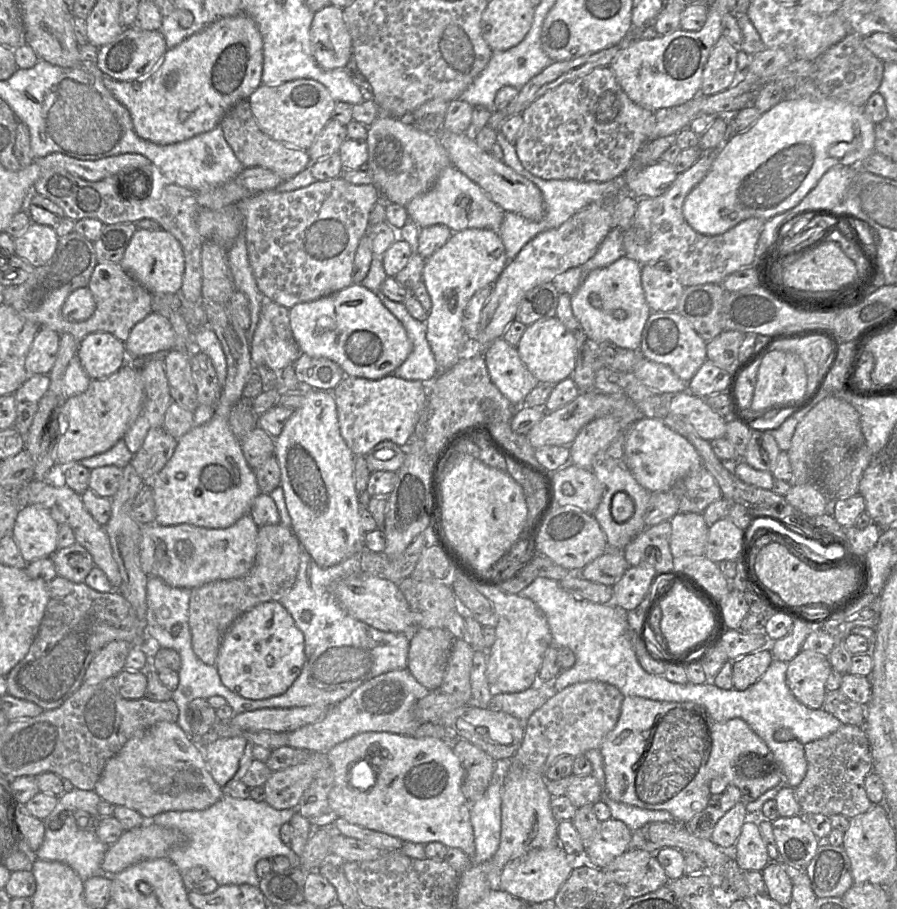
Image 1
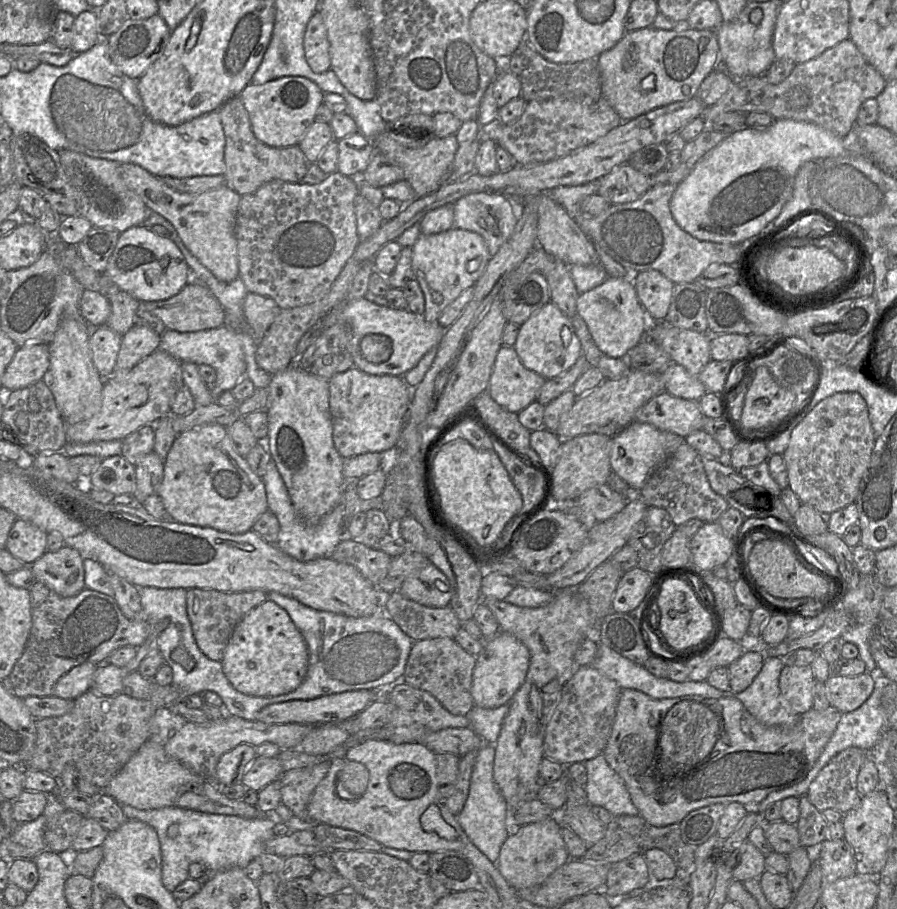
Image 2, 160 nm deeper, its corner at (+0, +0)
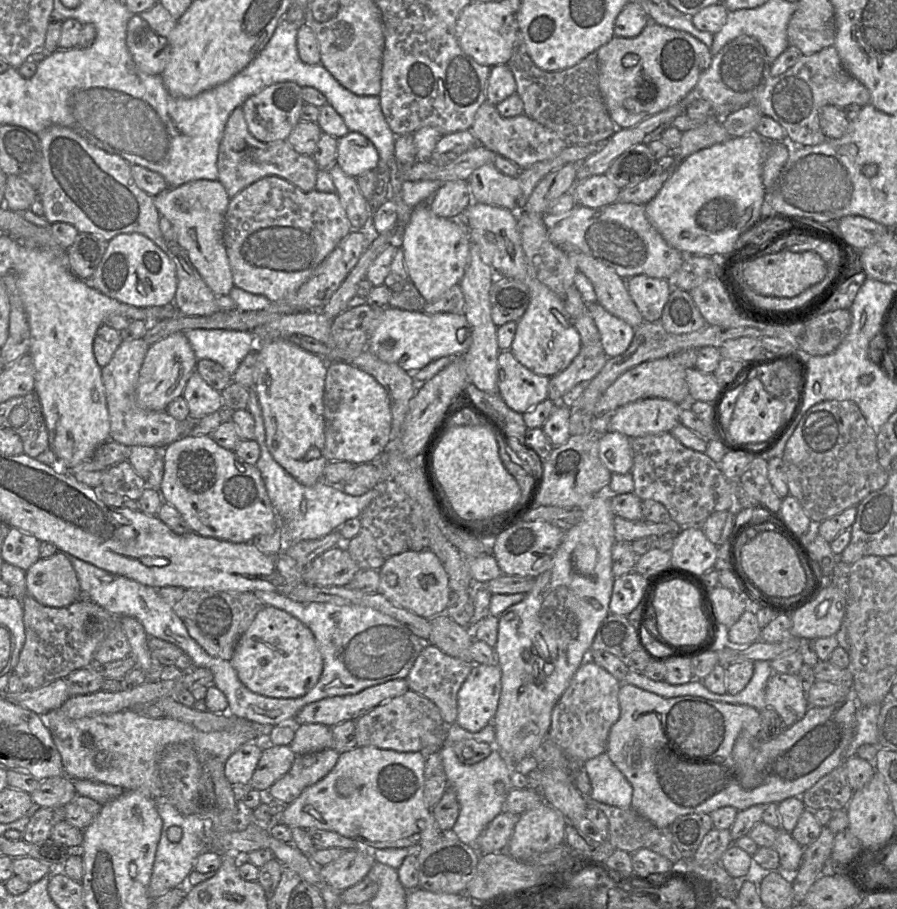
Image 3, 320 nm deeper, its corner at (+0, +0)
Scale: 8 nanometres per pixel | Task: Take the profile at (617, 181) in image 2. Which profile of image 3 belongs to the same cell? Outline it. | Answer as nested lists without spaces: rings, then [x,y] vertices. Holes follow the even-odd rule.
[[[601,174],[576,182],[568,193],[573,195],[578,206],[598,208],[615,203],[620,190],[606,174]]]

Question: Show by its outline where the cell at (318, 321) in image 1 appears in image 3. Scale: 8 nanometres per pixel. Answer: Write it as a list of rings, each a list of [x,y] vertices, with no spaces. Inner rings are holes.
[[[394,307],[383,310],[383,318],[368,341],[368,350],[387,363],[395,363],[407,372],[416,373],[430,362],[441,357],[463,356],[472,343],[472,331],[465,314],[439,312],[428,314],[422,311],[407,311]]]

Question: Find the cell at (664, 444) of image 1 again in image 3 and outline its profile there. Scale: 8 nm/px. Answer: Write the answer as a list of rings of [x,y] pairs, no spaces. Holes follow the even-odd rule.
[[[608,431],[598,437],[599,456],[603,464],[612,473],[631,473],[633,467],[631,439],[615,431]]]

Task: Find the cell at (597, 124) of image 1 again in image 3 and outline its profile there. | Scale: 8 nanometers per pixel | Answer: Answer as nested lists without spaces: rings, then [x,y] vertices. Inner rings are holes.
[[[487,101],[478,108],[470,131],[477,143],[515,163],[520,170],[537,162],[552,159],[568,146],[554,131],[525,114],[503,117],[496,107]]]

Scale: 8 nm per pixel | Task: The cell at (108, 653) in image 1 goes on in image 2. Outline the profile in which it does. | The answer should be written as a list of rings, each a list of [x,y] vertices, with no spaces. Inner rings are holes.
[[[86,662],[72,668],[57,681],[51,696],[75,700],[91,689],[94,673],[98,666]]]

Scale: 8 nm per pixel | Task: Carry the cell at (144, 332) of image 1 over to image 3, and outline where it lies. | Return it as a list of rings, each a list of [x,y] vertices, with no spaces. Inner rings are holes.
[[[143,338],[122,341],[111,361],[101,369],[109,414],[110,439],[128,447],[148,446],[164,449],[184,437],[184,432],[188,429],[188,418],[181,422],[165,411],[144,410],[137,405],[136,386],[149,347]]]

